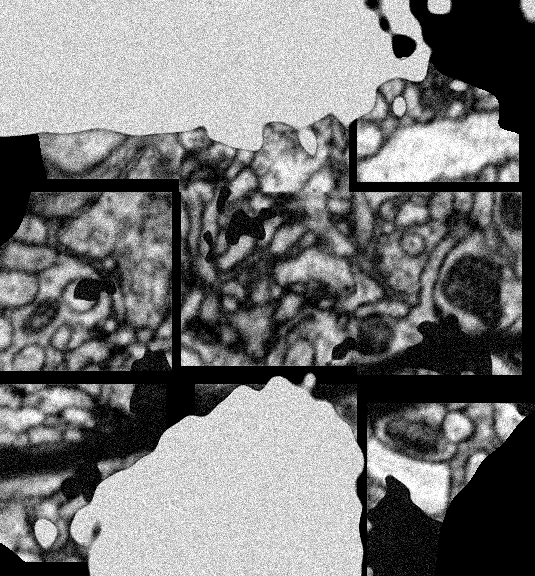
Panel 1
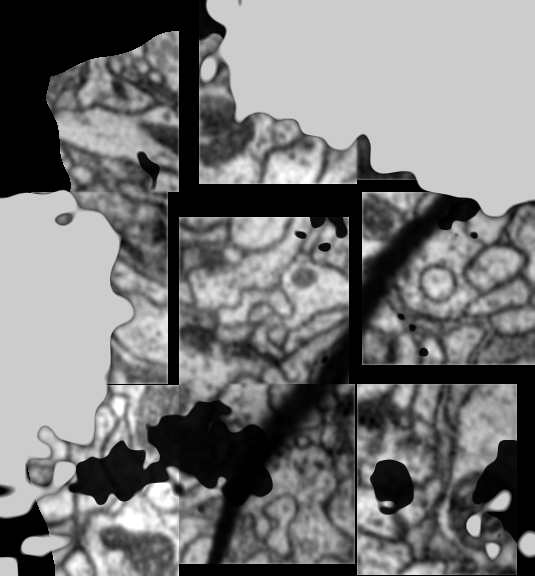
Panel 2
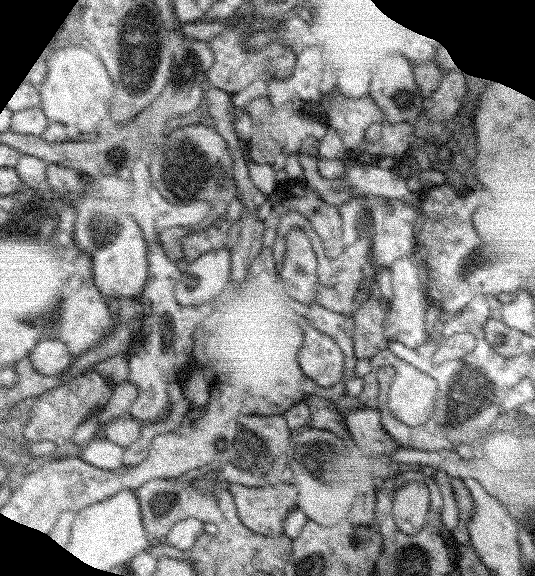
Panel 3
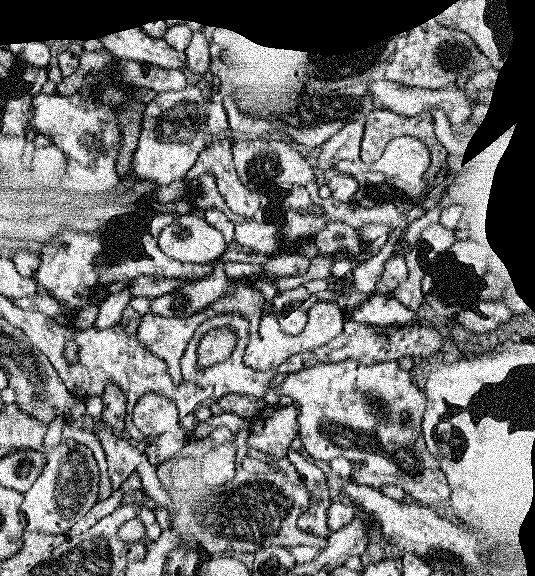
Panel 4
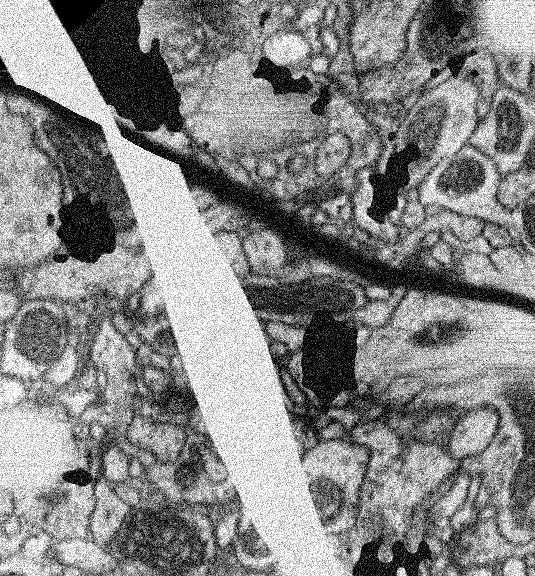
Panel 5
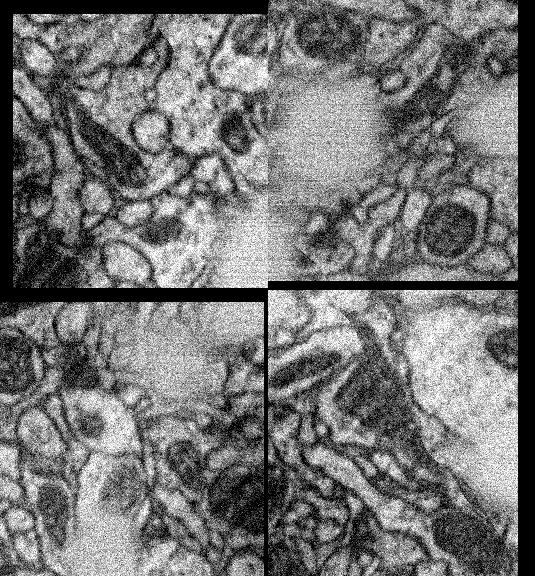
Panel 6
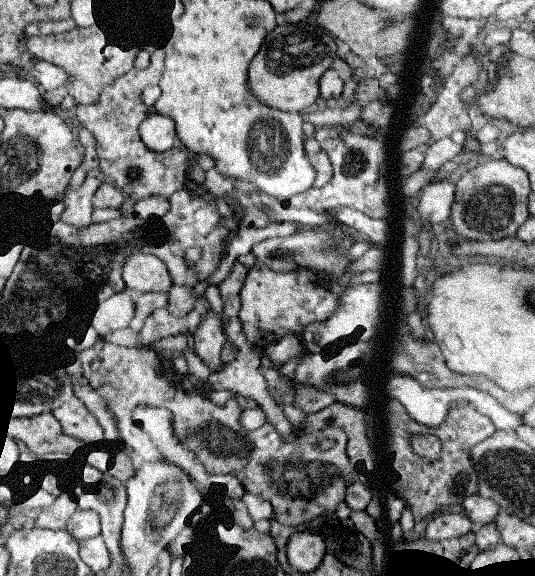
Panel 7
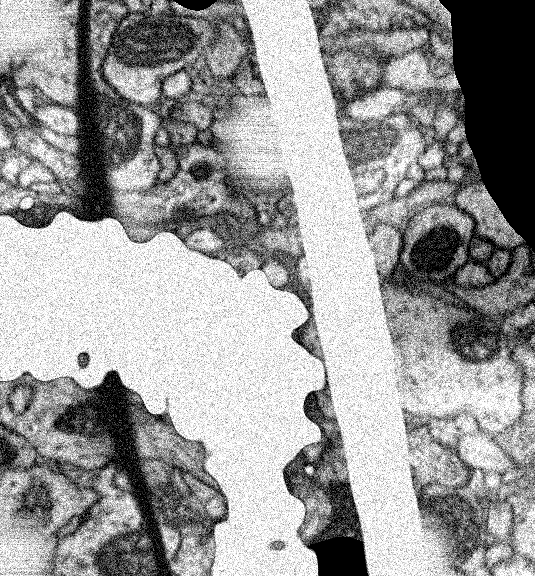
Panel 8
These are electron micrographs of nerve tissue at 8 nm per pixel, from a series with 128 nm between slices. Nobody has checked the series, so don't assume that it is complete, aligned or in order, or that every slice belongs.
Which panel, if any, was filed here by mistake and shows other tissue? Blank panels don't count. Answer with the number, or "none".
none

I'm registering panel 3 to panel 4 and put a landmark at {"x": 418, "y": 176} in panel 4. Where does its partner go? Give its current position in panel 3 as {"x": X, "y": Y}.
{"x": 285, "y": 60}

